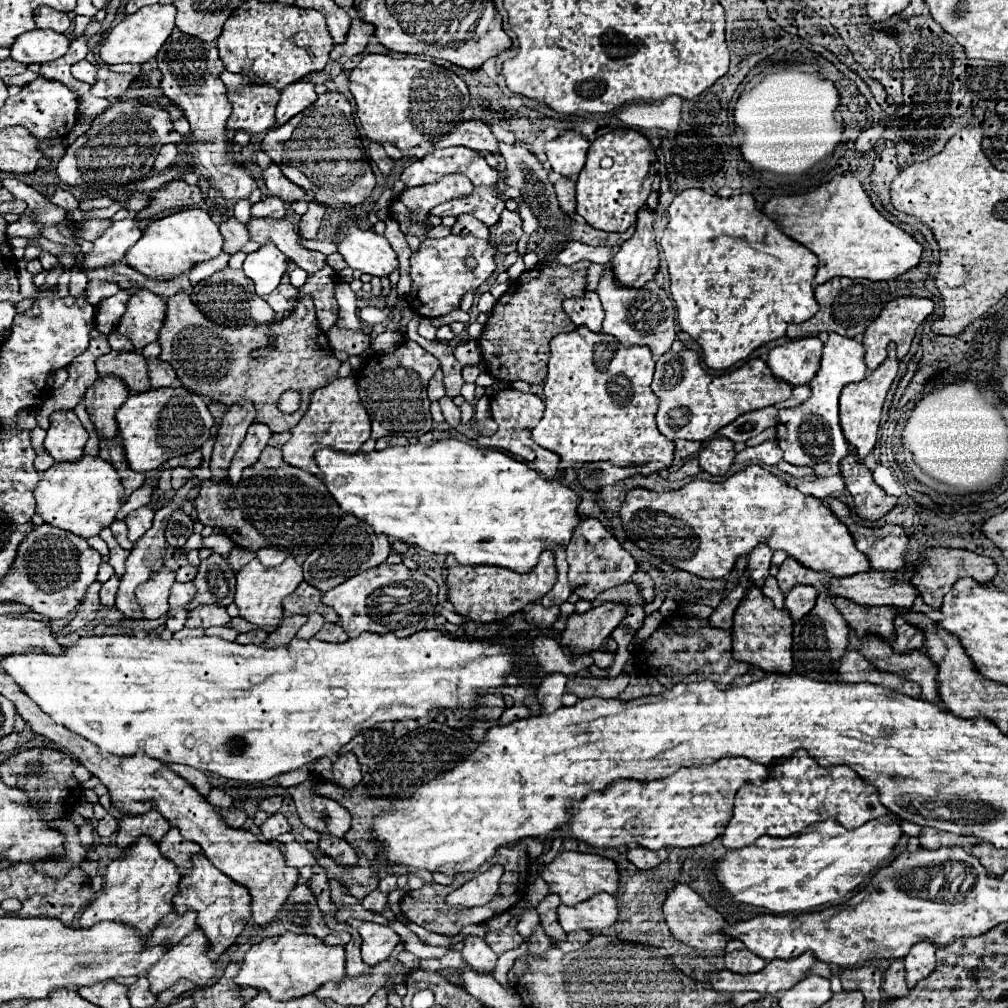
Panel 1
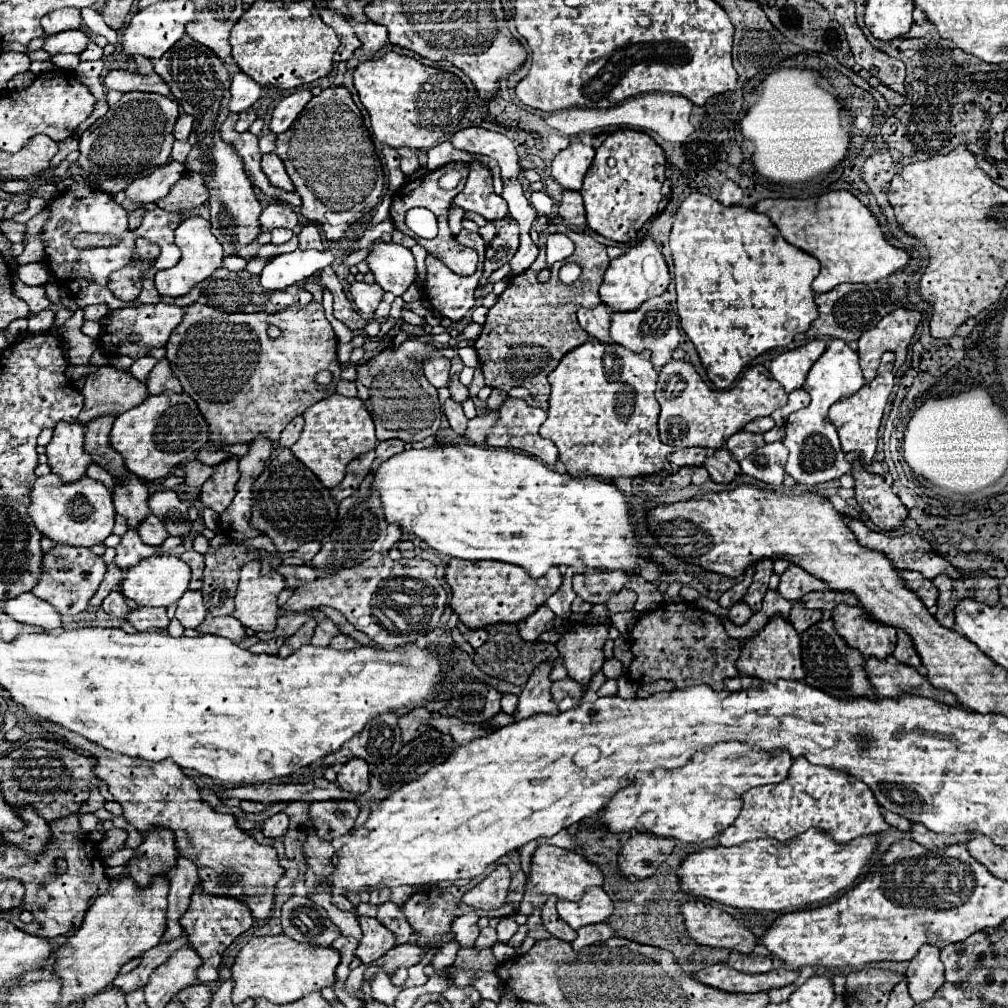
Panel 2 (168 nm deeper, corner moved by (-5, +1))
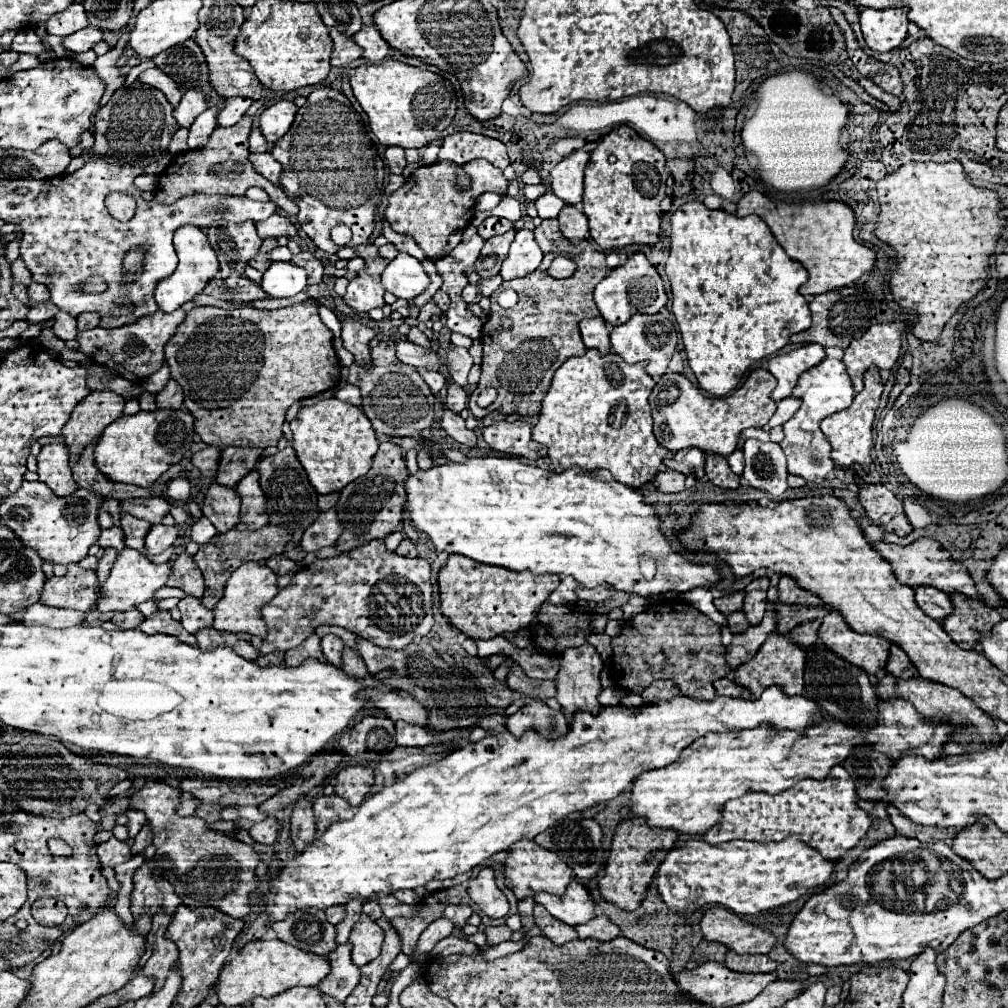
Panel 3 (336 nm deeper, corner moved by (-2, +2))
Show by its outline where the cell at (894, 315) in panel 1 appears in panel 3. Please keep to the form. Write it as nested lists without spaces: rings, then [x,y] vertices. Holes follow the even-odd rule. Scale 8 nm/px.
[[[902,321],[878,323],[872,325],[860,339],[854,339],[850,343],[850,347],[846,349],[846,357],[842,361],[846,363],[856,393],[862,391],[864,387],[862,375],[870,365],[876,365],[880,369],[882,383],[886,383],[890,369],[900,357],[904,329],[906,325]]]

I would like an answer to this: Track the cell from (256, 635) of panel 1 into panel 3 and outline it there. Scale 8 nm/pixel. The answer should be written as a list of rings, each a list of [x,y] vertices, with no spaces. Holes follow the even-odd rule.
[[[276,651],[276,653],[268,653],[268,655],[258,655],[256,663],[258,665],[282,665],[284,661],[284,653]]]

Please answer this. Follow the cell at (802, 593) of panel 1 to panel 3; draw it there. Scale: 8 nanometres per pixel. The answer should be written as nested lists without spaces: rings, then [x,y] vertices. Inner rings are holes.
[[[818,619],[806,621],[806,623],[798,625],[798,629],[792,629],[788,633],[788,637],[790,637],[790,641],[798,643],[800,647],[810,647],[818,639],[818,629],[820,629],[820,621]]]

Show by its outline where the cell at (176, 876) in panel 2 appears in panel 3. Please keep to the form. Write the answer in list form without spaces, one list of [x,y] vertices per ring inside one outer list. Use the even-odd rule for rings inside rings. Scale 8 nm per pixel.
[[[160,909],[156,915],[154,915],[154,921],[152,921],[152,931],[148,933],[148,943],[152,947],[152,957],[146,961],[142,973],[148,975],[148,977],[154,977],[156,979],[156,987],[154,989],[160,989],[166,975],[168,975],[168,969],[176,963],[178,959],[178,947],[174,945],[174,941],[166,939],[166,927],[168,923],[172,921],[172,915],[168,915],[164,909]]]

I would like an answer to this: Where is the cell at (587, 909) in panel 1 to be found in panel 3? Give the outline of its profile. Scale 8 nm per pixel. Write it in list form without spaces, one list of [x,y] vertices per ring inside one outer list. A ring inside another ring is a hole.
[[[572,881],[562,897],[550,895],[550,893],[538,893],[534,899],[536,899],[536,903],[544,905],[546,911],[550,911],[556,919],[560,919],[562,923],[572,925],[572,927],[586,923],[594,917],[596,903],[592,899],[590,891],[578,881]]]

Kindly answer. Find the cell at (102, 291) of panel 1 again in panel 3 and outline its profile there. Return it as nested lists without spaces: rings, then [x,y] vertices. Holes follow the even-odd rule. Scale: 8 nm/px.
[[[80,313],[78,317],[76,317],[76,321],[78,321],[78,331],[84,331],[84,329],[94,329],[96,325],[98,325],[98,321],[100,321],[100,315],[98,313]]]

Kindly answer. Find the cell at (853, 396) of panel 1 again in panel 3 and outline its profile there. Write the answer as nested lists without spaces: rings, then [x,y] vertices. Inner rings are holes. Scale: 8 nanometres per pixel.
[[[868,369],[864,373],[864,389],[856,393],[852,405],[844,411],[838,411],[834,415],[828,415],[822,421],[822,433],[832,443],[832,459],[836,465],[848,469],[852,463],[860,463],[862,467],[868,467],[872,463],[870,451],[872,451],[872,423],[878,409],[878,401],[882,395],[882,381],[878,375],[878,369]]]

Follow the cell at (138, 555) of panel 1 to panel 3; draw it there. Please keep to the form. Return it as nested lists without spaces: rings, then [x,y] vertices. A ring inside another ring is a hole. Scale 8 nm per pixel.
[[[160,609],[160,611],[152,613],[150,617],[146,617],[136,629],[140,629],[142,633],[148,633],[148,635],[152,635],[152,633],[174,635],[176,639],[180,639],[180,641],[184,641],[184,643],[190,643],[190,645],[196,643],[196,637],[190,635],[190,633],[186,633],[186,629],[182,629],[182,625],[180,625],[178,621],[174,621],[174,619],[170,617],[170,613],[164,611],[164,609]]]

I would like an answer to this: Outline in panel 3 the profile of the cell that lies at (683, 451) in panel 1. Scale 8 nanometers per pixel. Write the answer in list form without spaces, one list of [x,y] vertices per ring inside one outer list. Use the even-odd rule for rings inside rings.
[[[682,449],[678,451],[670,461],[668,467],[674,471],[680,471],[684,475],[694,475],[694,477],[704,477],[704,461],[706,453],[700,449]]]

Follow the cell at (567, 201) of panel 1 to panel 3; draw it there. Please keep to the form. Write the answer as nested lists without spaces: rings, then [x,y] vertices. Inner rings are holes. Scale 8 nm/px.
[[[564,205],[564,209],[558,215],[558,221],[560,221],[560,229],[566,239],[582,241],[590,237],[588,219],[576,205]]]

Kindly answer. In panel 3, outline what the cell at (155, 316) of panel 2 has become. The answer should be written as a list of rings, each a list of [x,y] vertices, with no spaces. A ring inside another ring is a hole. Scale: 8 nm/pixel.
[[[158,309],[156,313],[140,317],[140,321],[134,321],[130,325],[116,329],[94,327],[90,331],[82,331],[78,333],[76,341],[80,343],[80,351],[84,351],[92,361],[106,365],[112,375],[120,375],[132,383],[138,383],[164,363],[164,345],[176,333],[176,327],[184,321],[184,317],[184,309],[176,309],[174,313],[162,313]]]

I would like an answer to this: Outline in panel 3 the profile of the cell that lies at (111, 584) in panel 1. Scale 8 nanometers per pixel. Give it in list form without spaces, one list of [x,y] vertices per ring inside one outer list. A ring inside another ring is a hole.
[[[130,609],[130,611],[122,611],[122,613],[114,613],[112,621],[120,627],[120,629],[134,629],[140,621],[144,619],[144,615],[138,609]]]

